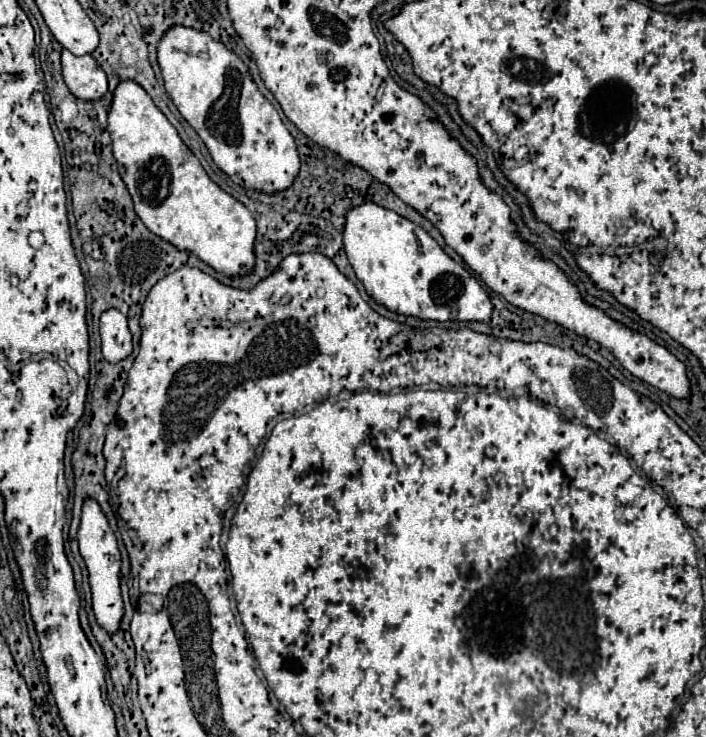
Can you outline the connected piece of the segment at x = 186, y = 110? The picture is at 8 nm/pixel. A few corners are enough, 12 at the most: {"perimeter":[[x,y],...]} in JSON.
{"perimeter":[[173,27],[159,67],[235,185],[293,185],[295,139],[233,51]]}

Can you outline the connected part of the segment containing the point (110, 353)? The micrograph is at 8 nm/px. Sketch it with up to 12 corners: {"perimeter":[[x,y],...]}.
{"perimeter":[[117,309],[101,315],[101,351],[109,363],[131,353],[127,317]]}

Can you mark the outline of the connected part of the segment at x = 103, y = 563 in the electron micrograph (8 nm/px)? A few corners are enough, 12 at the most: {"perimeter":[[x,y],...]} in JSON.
{"perimeter":[[83,503],[81,557],[95,617],[119,629],[121,553],[101,507]]}

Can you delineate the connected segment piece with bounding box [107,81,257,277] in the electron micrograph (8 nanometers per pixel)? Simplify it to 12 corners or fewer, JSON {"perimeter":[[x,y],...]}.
{"perimeter":[[135,81],[107,131],[135,213],[225,277],[253,215],[209,179]]}

